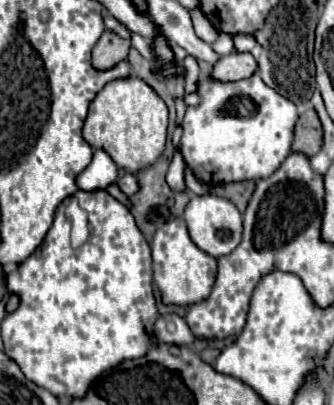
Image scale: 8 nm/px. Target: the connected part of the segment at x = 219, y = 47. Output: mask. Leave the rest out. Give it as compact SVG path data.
M219 34L219 38L213 42L213 50L217 50L217 54L225 56L233 52L233 38L229 34Z

